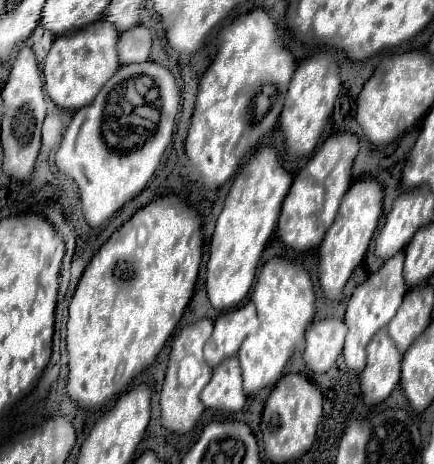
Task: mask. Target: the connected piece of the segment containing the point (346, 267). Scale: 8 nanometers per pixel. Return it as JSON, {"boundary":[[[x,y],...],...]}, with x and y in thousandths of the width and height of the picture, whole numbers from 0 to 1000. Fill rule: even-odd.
{"boundary":[[[855,381],[823,386],[809,407],[795,416],[781,459],[763,485],[763,494],[749,502],[749,515],[735,532],[735,610],[753,644],[772,644],[786,623],[795,619],[800,601],[809,597],[813,580],[841,558],[850,519],[873,485],[873,468],[882,459],[882,403]]]}

